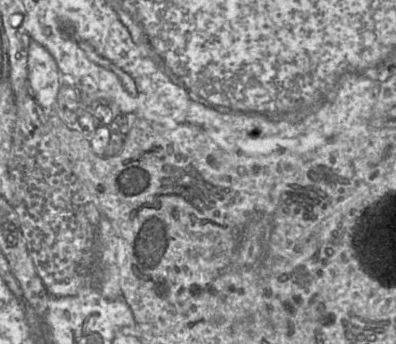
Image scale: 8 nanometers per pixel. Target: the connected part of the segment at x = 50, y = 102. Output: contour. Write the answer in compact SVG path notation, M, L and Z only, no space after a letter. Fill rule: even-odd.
M34 40L29 47L28 84L31 95L42 108L56 109L62 75L51 53Z

